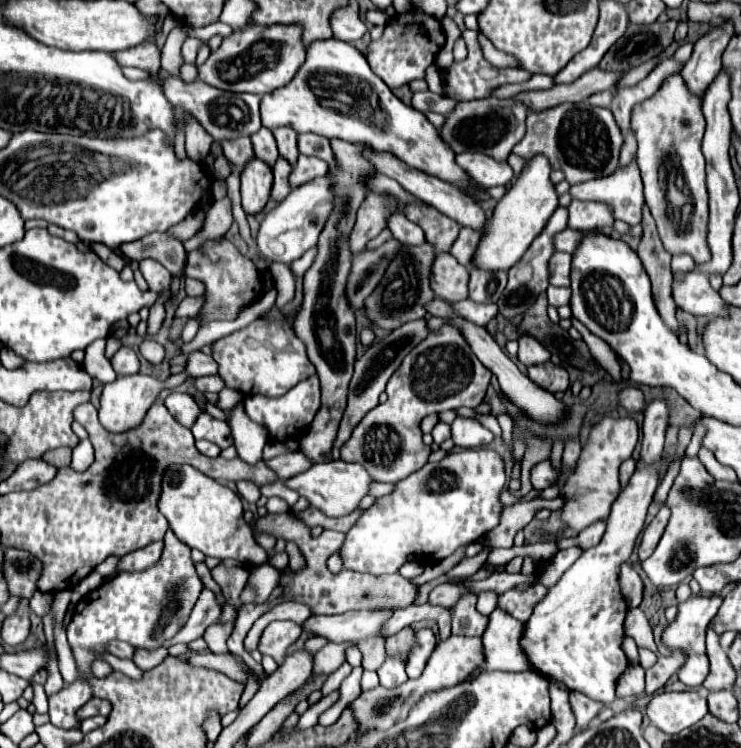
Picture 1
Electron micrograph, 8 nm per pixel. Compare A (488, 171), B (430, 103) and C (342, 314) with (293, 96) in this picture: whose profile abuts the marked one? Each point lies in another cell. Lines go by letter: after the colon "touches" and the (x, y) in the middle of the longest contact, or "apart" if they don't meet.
A: touches (464, 170)
B: touches (417, 109)
C: touches (348, 141)

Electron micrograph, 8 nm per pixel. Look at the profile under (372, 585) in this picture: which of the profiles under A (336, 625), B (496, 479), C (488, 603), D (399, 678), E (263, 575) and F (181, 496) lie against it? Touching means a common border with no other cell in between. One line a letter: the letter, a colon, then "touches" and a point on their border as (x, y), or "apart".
A: touches (353, 610)
B: touches (374, 574)
C: apart
D: apart
E: touches (278, 577)
F: touches (252, 532)

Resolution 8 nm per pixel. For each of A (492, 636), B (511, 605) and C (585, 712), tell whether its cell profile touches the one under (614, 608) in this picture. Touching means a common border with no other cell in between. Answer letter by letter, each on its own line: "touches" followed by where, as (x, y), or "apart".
A: touches (523, 648)
B: touches (536, 605)
C: touches (588, 696)

